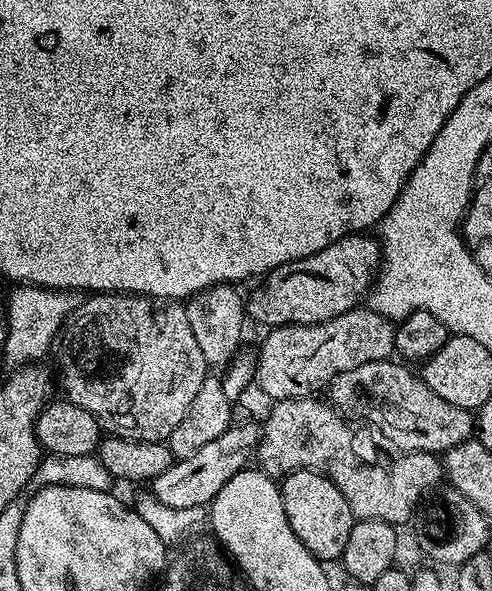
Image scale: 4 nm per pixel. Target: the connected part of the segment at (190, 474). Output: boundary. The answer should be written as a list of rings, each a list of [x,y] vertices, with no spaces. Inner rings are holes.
[[[249,421],[243,424],[230,425],[226,431],[215,438],[212,442],[207,442],[207,446],[201,447],[198,452],[191,454],[191,458],[183,458],[182,460],[174,460],[173,465],[167,470],[163,470],[163,474],[159,474],[159,478],[155,478],[151,482],[151,493],[155,499],[158,499],[164,506],[173,507],[177,511],[189,507],[201,507],[213,503],[215,494],[223,488],[223,486],[234,476],[246,467],[254,457],[257,450],[257,444],[260,440],[260,425]]]

